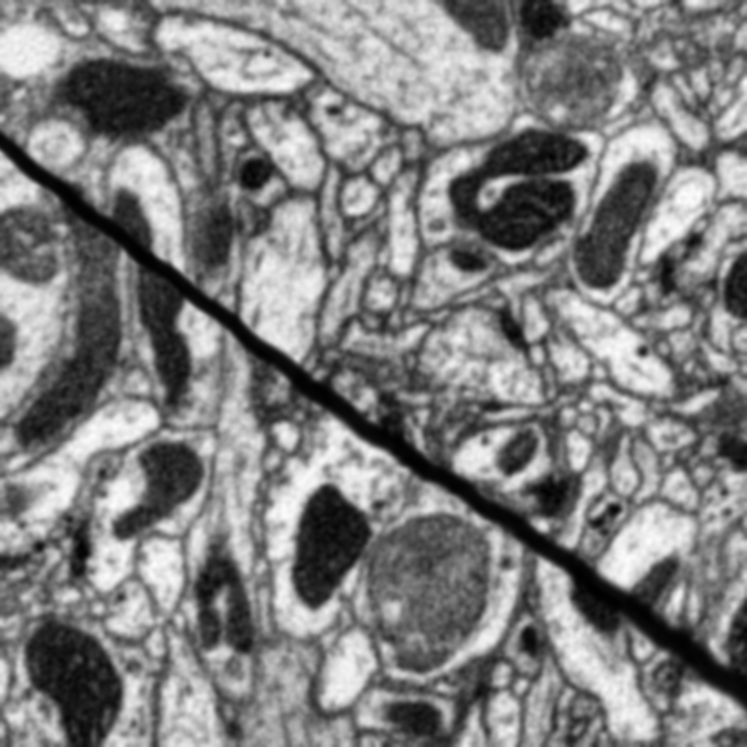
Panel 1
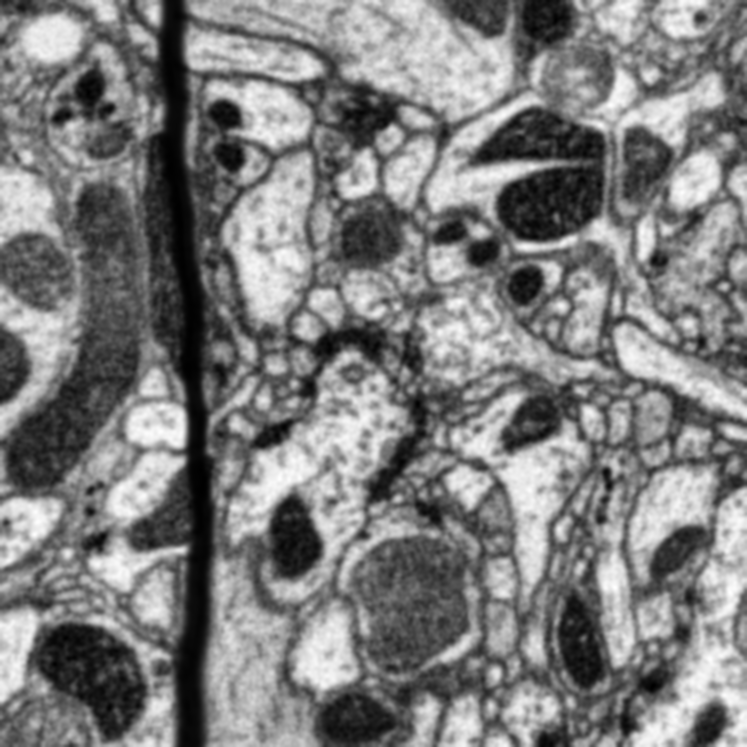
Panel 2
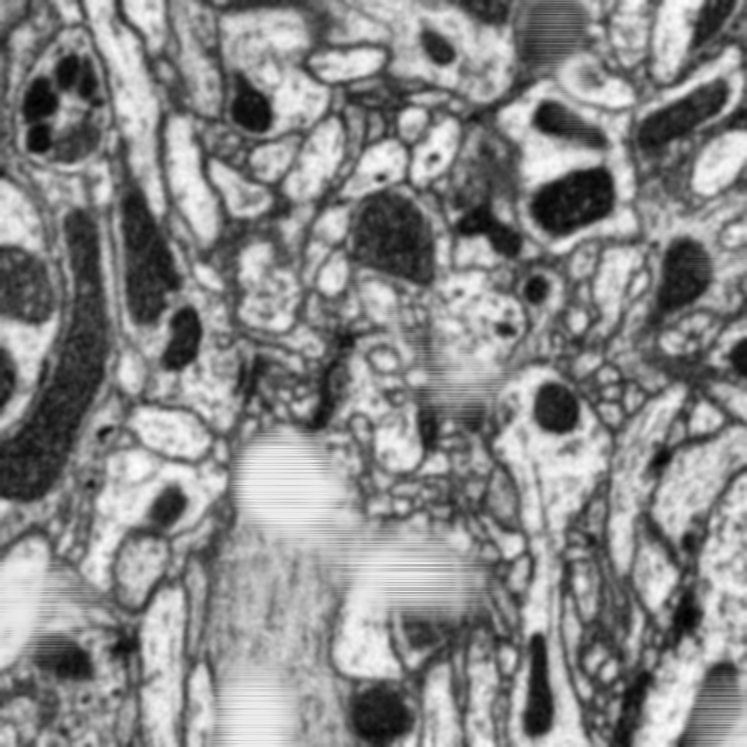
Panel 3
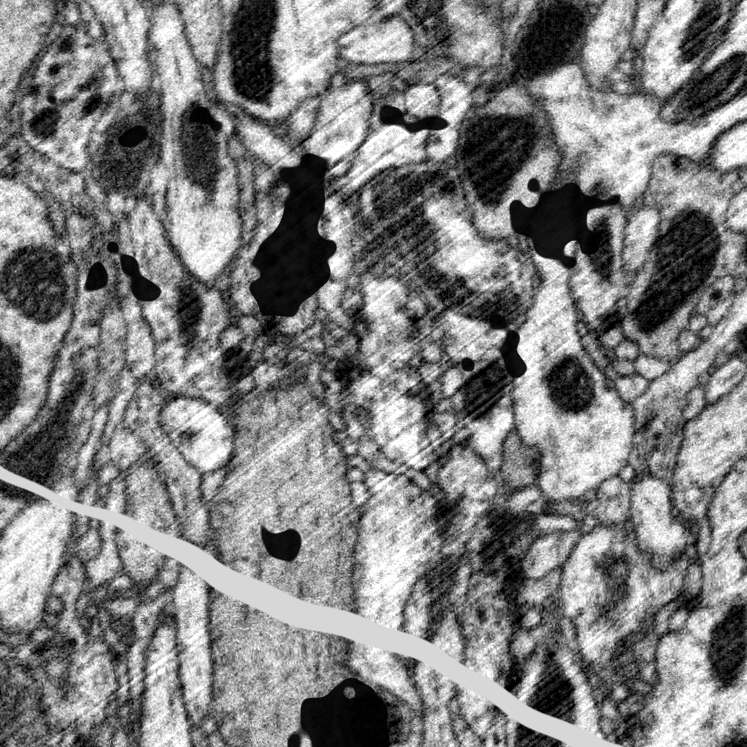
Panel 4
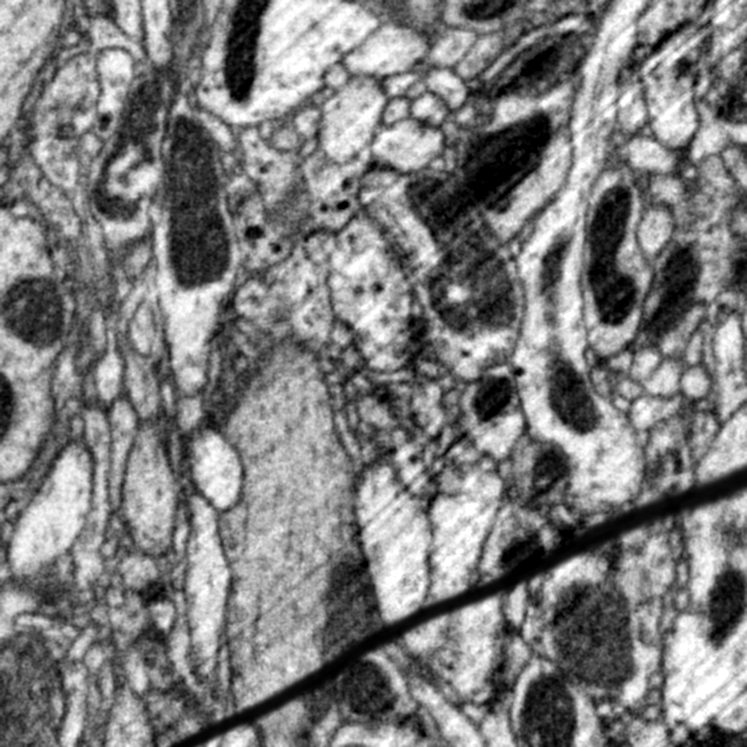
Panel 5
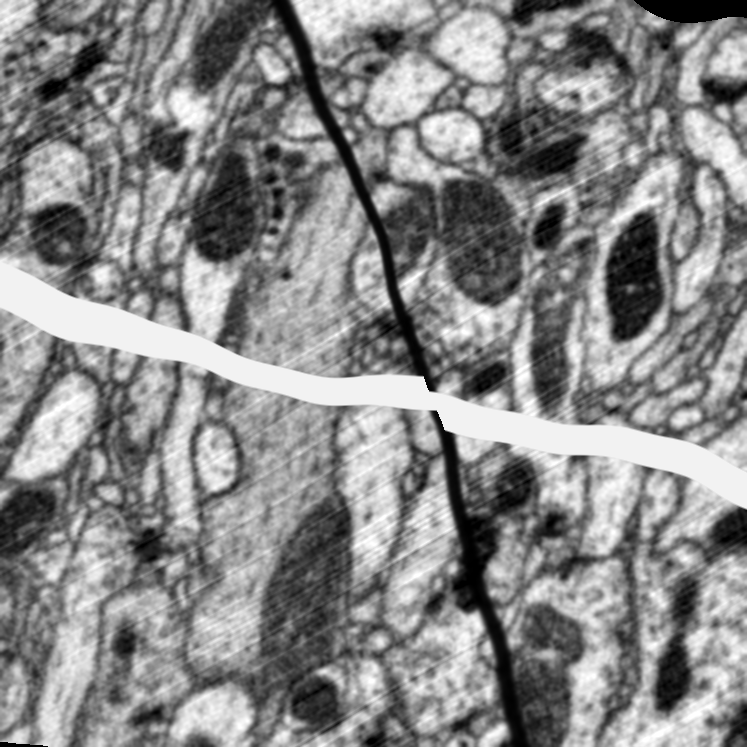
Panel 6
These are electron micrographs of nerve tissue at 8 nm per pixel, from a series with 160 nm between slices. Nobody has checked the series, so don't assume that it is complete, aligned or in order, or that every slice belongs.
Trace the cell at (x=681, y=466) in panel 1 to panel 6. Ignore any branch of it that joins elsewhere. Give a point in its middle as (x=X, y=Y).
(x=725, y=376)

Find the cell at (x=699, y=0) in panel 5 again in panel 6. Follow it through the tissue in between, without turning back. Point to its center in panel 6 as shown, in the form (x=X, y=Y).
(x=737, y=60)

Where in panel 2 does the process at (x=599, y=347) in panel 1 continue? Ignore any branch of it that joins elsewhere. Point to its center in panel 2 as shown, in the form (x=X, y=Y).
(x=641, y=357)

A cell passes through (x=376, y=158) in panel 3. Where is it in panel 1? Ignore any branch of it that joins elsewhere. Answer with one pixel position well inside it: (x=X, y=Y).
(x=358, y=195)

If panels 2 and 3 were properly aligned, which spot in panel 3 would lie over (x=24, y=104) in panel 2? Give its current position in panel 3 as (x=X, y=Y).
(x=4, y=104)

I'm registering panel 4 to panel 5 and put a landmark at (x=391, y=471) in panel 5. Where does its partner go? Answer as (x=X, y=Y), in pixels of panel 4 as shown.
(x=392, y=447)

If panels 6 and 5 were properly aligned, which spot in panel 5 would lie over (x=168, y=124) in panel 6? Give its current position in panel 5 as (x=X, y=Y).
(x=116, y=189)

